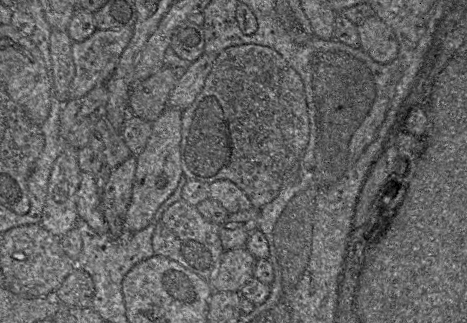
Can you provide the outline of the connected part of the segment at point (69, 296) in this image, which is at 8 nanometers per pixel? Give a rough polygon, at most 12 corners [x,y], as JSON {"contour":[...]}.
{"contour":[[75,264],[54,292],[72,307],[91,307],[94,284]]}

